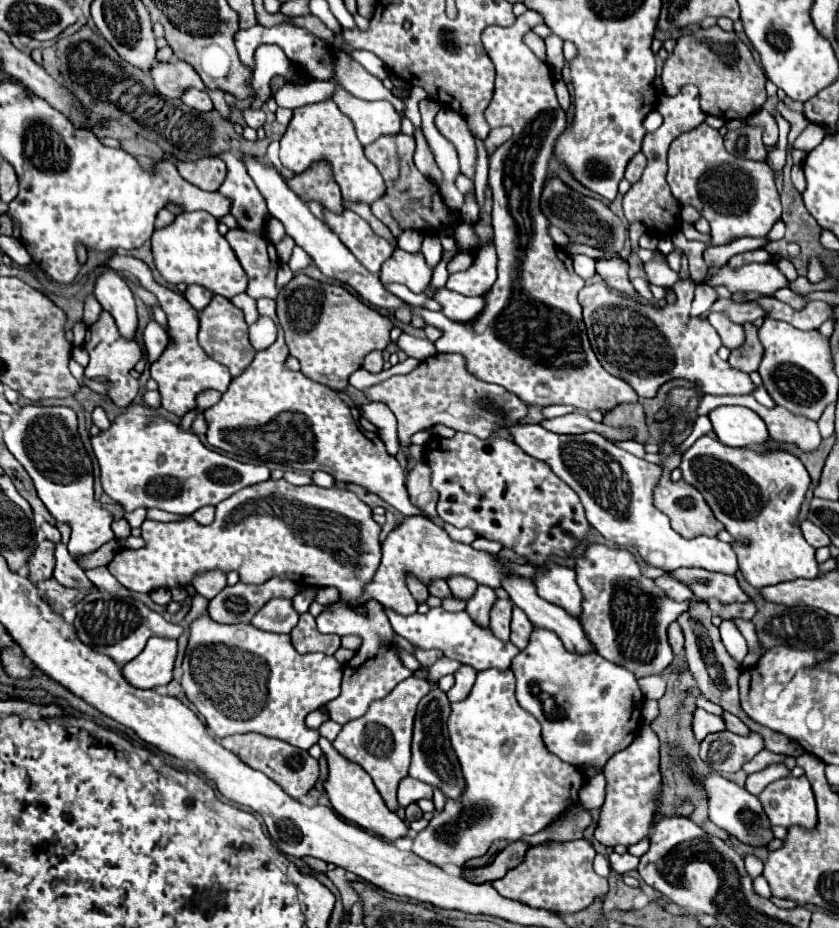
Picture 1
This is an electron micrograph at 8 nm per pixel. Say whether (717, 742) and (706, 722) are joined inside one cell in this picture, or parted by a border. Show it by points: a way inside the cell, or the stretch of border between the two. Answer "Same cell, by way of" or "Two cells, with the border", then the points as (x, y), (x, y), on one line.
Two cells, with the border (700, 742), (702, 742), (706, 738), (706, 735), (709, 735), (710, 733), (717, 733), (726, 730)

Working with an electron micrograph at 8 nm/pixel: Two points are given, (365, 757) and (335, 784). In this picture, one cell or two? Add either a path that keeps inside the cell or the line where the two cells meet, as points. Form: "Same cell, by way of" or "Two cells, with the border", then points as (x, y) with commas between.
Two cells, with the border (332, 742), (334, 749), (342, 757), (364, 768), (364, 771), (372, 778), (378, 793), (386, 802), (386, 805), (396, 812)

